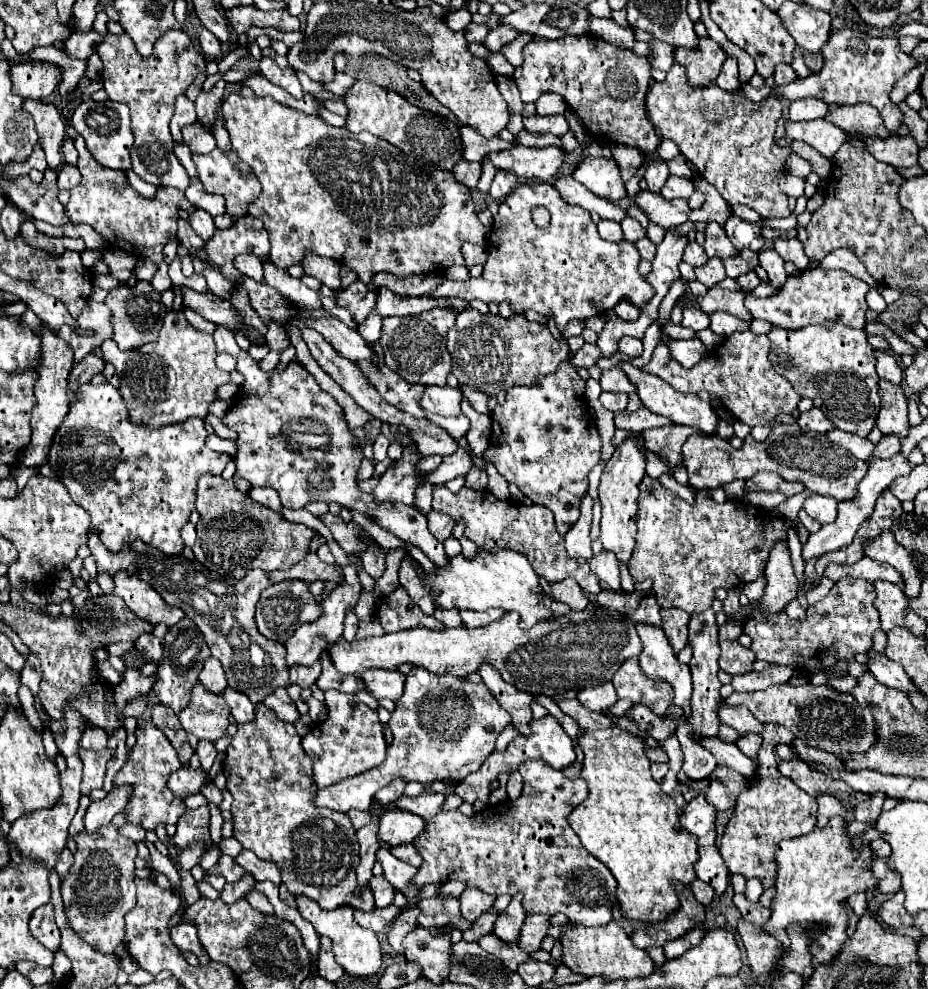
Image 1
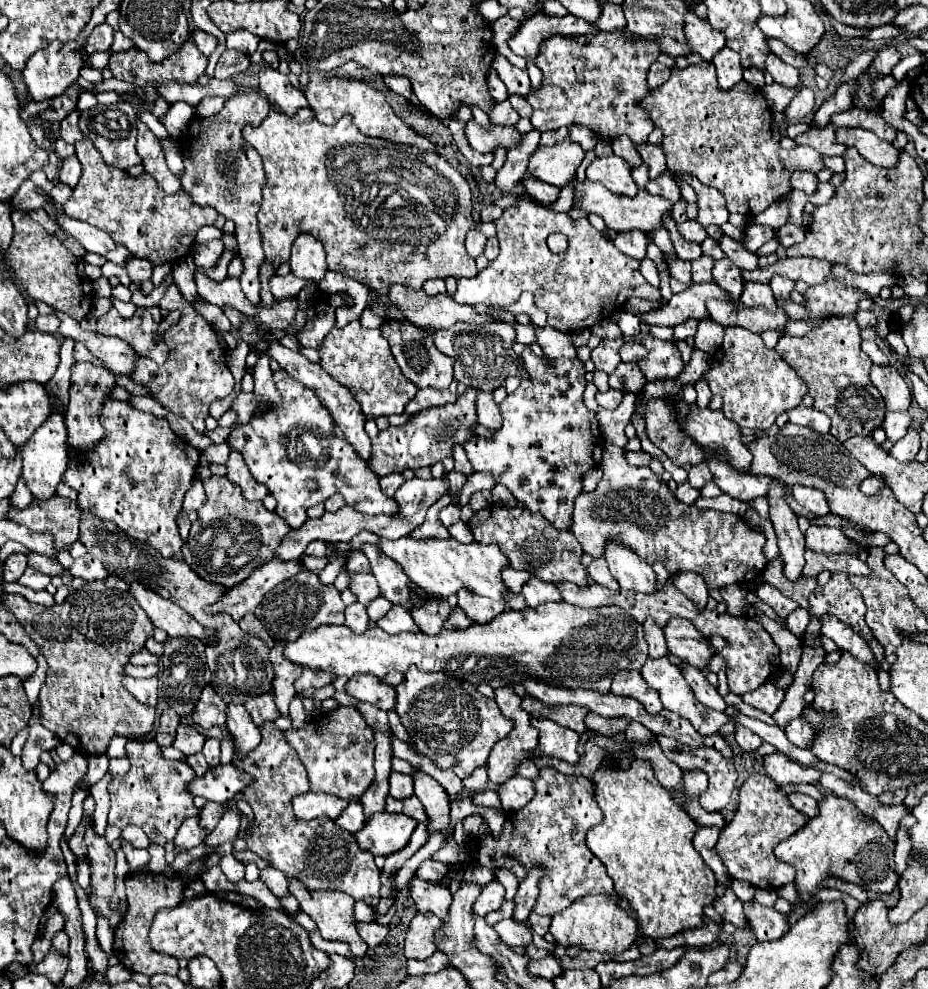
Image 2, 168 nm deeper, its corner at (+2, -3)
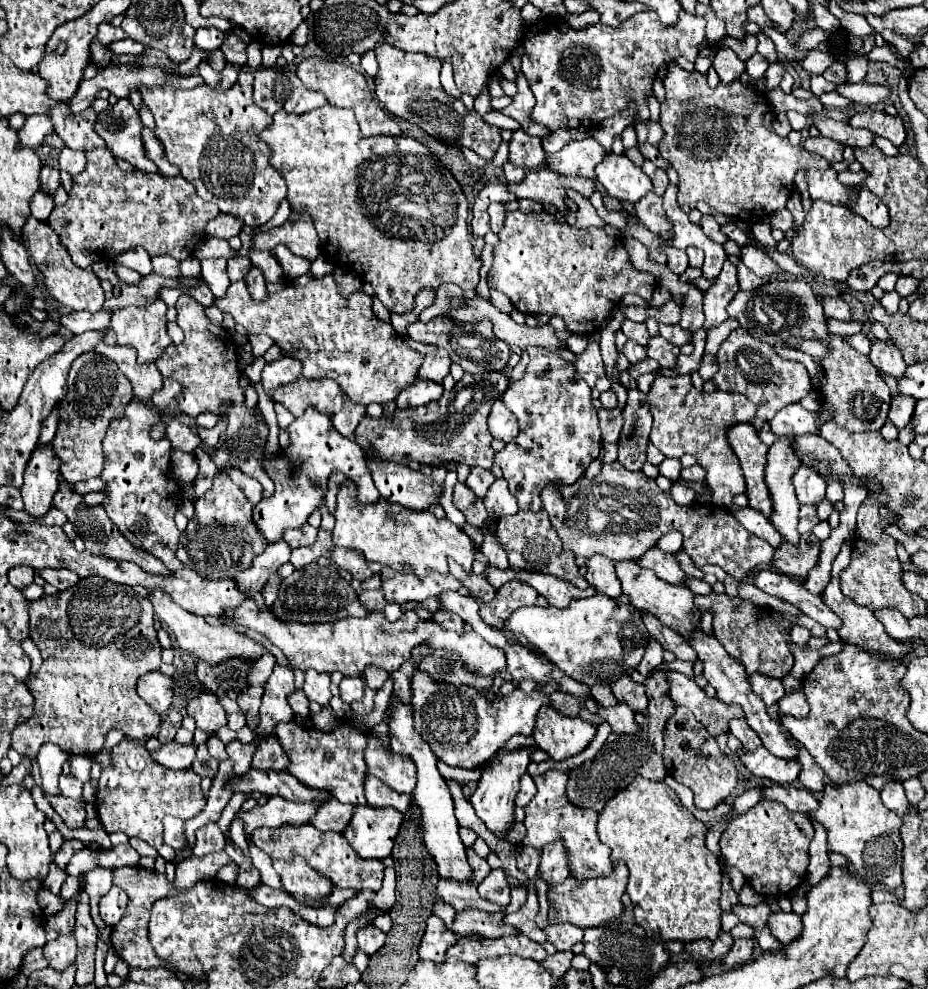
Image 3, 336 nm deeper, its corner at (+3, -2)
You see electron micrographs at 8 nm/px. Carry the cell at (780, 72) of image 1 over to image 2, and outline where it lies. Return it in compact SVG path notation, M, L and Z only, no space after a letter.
M770 53L770 57L766 57L766 71L774 77L776 83L782 83L786 87L798 85L798 71L794 67L782 63L774 53Z

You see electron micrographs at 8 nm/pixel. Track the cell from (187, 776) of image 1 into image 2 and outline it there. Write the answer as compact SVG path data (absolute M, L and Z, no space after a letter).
M226 763L212 767L204 777L196 777L188 787L192 795L200 795L206 797L208 801L224 803L236 797L238 793L242 793L242 789L246 789L252 781L254 779L246 771L234 767L232 763Z

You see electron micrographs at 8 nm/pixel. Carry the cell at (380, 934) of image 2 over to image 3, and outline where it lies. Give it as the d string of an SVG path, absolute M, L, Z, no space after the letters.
M369 924L357 930L357 942L361 950L365 950L367 954L375 954L385 944L385 934L377 926Z

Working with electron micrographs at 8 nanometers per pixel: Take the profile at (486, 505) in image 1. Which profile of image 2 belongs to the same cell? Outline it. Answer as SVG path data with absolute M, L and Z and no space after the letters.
M488 505L472 515L468 527L478 543L498 543L512 569L528 571L542 581L572 581L578 587L586 587L588 573L580 563L580 543L570 531L554 529L554 525L550 525L542 513L530 513L524 507Z

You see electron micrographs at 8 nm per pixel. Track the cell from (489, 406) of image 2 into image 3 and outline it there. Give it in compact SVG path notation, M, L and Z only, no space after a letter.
M495 400L495 404L491 406L491 414L489 414L489 430L493 434L493 438L499 438L503 442L509 442L517 436L517 420L515 416L503 406L501 400Z

